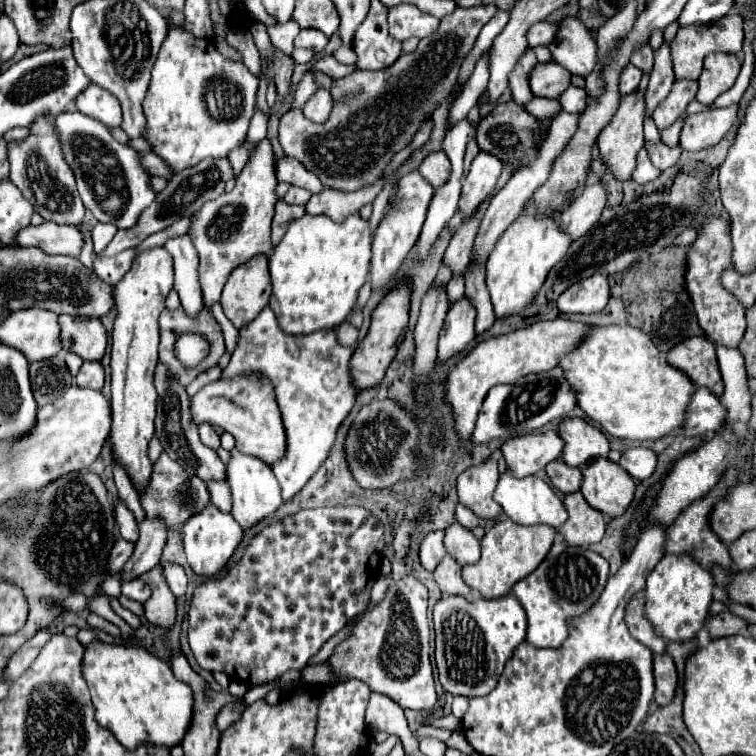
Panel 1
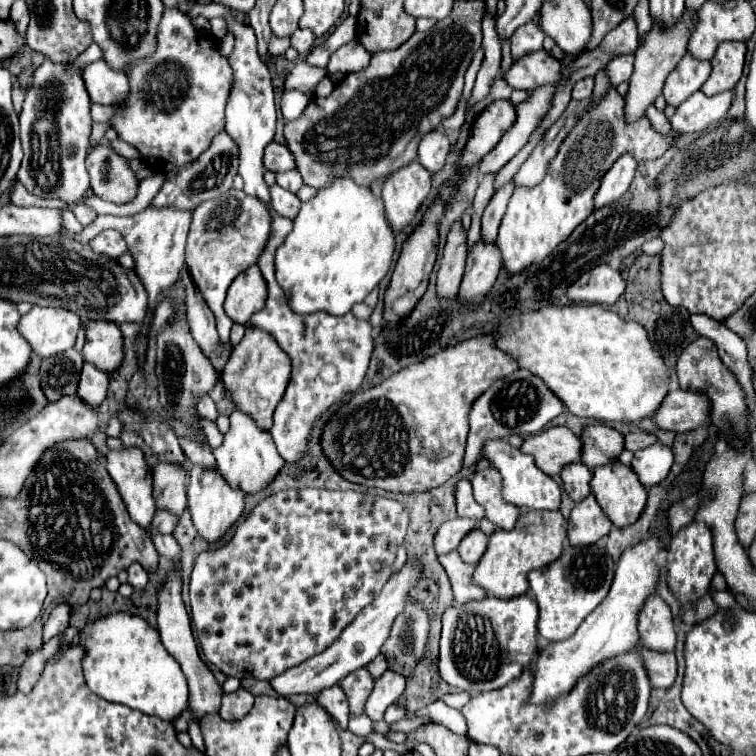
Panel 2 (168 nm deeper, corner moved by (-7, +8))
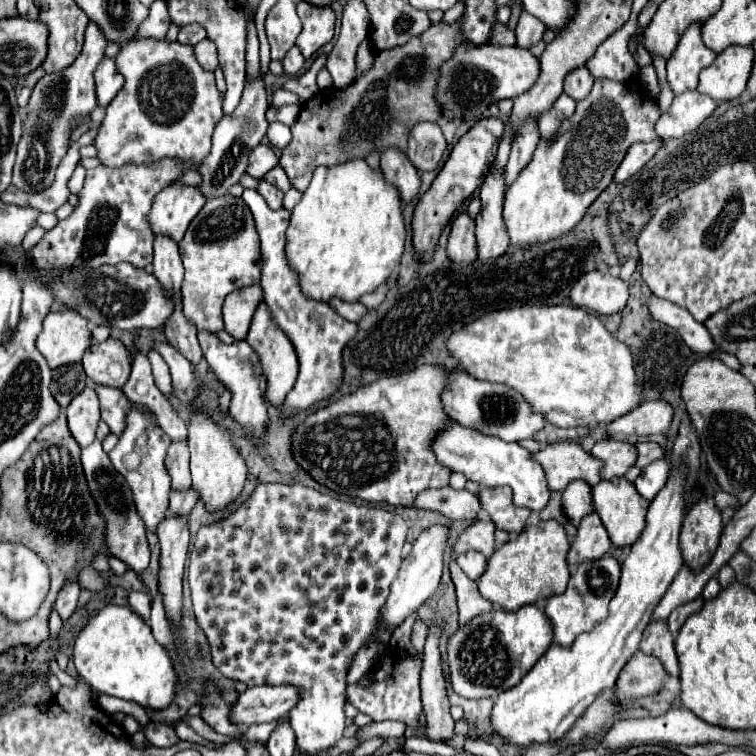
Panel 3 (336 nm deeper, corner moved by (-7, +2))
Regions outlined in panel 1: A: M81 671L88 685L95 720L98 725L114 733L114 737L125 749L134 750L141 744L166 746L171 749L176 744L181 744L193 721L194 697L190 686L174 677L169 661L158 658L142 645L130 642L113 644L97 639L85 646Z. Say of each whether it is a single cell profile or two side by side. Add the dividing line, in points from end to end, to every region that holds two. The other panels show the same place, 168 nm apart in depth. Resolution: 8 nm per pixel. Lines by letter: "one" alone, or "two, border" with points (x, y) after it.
A: one

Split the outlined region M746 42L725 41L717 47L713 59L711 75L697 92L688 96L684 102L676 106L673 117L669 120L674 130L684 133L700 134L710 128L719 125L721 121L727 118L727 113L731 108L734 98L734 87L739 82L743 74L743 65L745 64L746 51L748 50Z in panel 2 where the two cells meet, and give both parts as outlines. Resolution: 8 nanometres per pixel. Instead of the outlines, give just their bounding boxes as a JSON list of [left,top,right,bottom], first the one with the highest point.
[[701,41,746,96],[669,89,733,135]]

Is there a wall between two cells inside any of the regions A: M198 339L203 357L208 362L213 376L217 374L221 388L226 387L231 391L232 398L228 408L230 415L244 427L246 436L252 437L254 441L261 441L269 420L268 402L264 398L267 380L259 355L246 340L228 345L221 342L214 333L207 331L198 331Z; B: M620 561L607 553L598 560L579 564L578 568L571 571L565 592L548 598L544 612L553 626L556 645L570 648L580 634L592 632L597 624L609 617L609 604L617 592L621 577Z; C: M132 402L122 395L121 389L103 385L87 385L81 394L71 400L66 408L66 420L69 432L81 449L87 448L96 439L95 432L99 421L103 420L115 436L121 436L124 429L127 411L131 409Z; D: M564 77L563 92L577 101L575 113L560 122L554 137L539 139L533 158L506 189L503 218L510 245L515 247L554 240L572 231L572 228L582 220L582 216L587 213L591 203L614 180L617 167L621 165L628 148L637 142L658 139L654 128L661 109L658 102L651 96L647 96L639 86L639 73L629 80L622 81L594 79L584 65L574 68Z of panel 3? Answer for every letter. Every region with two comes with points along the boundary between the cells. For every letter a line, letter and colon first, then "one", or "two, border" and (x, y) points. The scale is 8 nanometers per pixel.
A: one
B: one
C: two, border (91, 385), (98, 399), (100, 419)
D: two, border (594, 79), (589, 91), (577, 101)

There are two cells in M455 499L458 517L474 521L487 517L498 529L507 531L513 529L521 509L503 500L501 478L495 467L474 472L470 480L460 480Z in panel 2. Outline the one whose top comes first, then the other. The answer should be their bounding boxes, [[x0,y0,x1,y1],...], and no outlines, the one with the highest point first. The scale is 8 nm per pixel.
[[472,467,520,530],[455,480,485,521]]

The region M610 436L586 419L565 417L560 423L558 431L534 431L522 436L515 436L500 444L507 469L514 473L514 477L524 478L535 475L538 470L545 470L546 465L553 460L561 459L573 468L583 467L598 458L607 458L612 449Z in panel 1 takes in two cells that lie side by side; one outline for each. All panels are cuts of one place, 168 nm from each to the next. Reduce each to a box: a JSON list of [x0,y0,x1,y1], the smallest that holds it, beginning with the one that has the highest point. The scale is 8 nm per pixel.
[[558,417,612,468],[500,431,564,478]]

